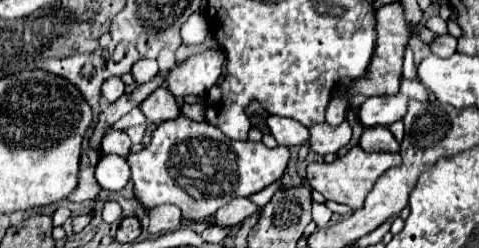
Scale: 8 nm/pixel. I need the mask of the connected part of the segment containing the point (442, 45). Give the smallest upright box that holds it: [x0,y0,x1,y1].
[430,34,458,58]

